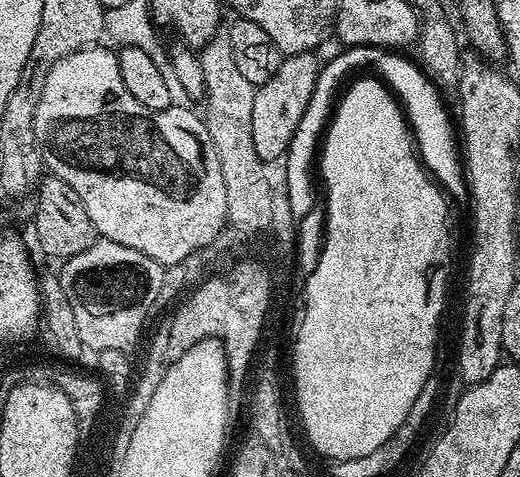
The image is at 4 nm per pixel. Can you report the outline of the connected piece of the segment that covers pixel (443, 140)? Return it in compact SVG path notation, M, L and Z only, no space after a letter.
M353 45L357 51L357 59L369 59L374 74L386 85L397 98L402 112L406 116L414 138L415 147L424 165L433 179L444 189L444 192L453 200L466 202L468 189L465 185L464 166L459 141L455 139L457 131L447 113L447 109L439 95L438 86L431 77L413 60L403 57L404 54L371 48L369 45Z

